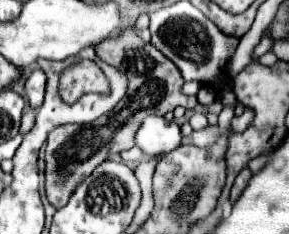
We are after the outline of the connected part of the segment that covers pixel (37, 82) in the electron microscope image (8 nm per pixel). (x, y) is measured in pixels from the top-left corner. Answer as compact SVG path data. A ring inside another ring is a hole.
M33 68L29 78L27 78L27 84L25 84L25 94L27 94L27 102L31 108L39 108L43 104L43 94L45 94L45 74L41 72L41 68Z

